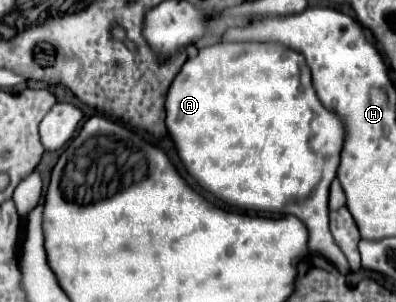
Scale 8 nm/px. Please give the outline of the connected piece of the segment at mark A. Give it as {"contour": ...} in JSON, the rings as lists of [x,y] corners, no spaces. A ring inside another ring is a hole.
{"contour":[[[218,43],[218,45],[210,45],[198,51],[196,57],[190,57],[182,71],[176,75],[176,79],[172,81],[168,93],[166,93],[166,129],[168,135],[172,137],[178,157],[182,159],[186,171],[194,177],[194,181],[208,193],[212,193],[214,197],[218,197],[220,201],[234,205],[238,209],[246,209],[246,211],[272,211],[272,213],[290,213],[296,215],[300,221],[304,221],[304,225],[308,227],[308,249],[312,255],[320,255],[325,257],[332,265],[336,267],[340,273],[347,275],[350,267],[344,253],[340,251],[340,247],[336,245],[336,241],[332,239],[330,227],[328,227],[328,189],[332,179],[336,177],[336,167],[340,163],[340,149],[342,149],[342,139],[344,139],[344,127],[338,119],[338,115],[326,111],[312,87],[312,79],[310,79],[310,69],[304,61],[304,57],[292,49],[286,49],[282,45],[264,45],[264,43]]]}

